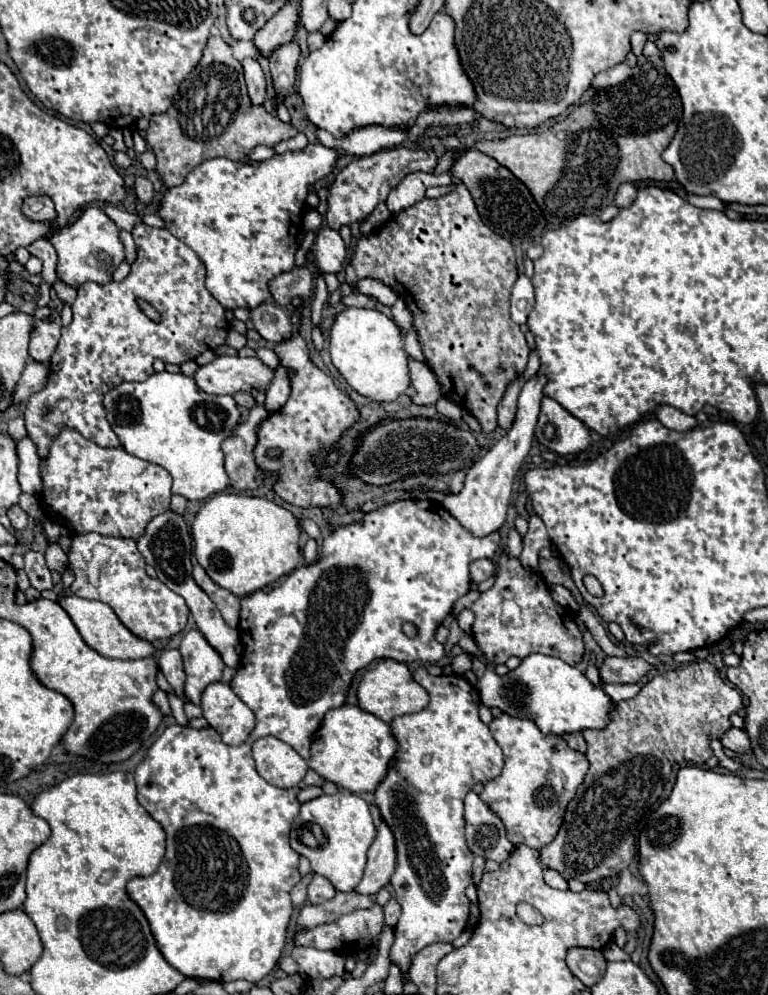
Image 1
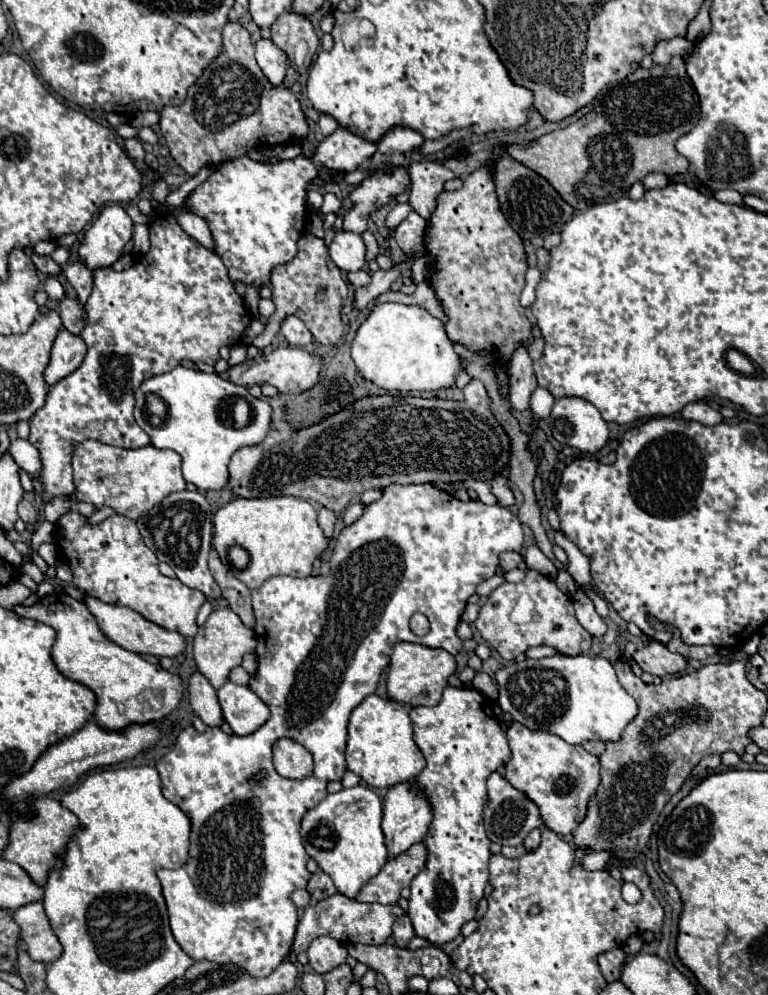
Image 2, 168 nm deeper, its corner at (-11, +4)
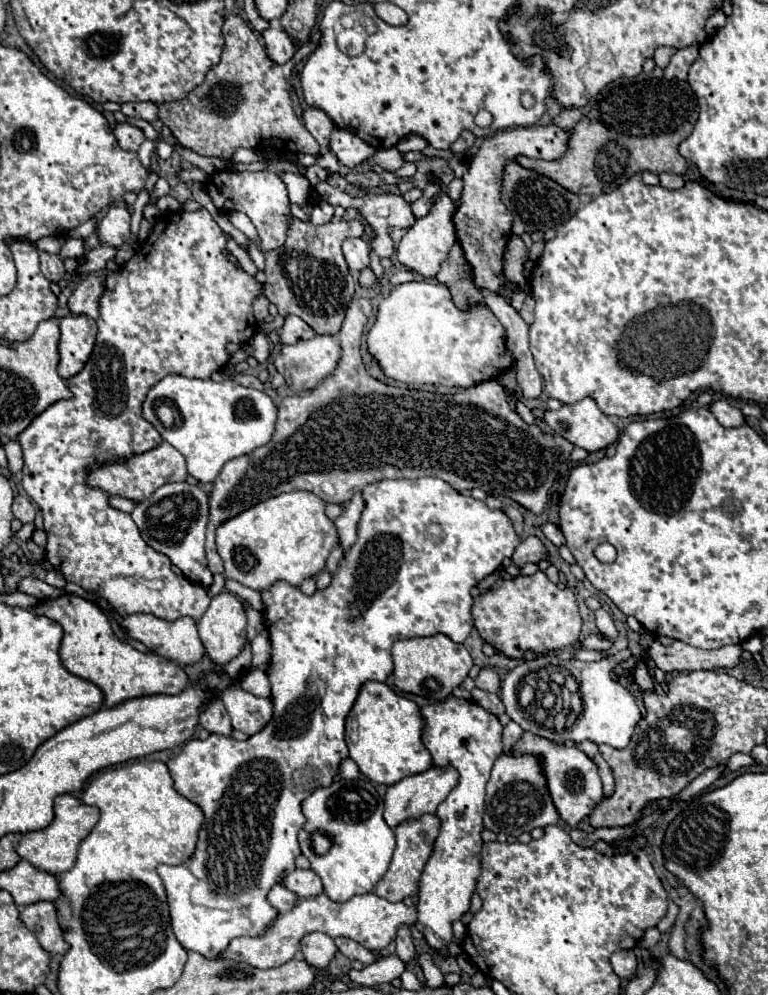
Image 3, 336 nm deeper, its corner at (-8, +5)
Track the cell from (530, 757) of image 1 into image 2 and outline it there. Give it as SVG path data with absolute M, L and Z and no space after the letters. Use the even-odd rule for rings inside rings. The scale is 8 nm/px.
M513 723L507 731L511 759L505 769L505 777L511 785L523 791L531 801L539 805L545 827L551 827L557 835L569 835L585 819L587 803L597 793L601 783L599 759L587 753L581 745L569 745L557 735L545 731L529 731L527 727Z

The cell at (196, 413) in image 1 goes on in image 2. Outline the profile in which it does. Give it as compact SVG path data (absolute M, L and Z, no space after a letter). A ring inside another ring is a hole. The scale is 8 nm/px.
M175 367L169 373L151 377L135 391L135 421L151 437L151 445L173 449L183 457L183 477L197 489L221 489L227 485L227 463L241 447L259 445L271 427L271 405L265 399L249 395L247 387L235 385L221 375L207 375L187 367ZM243 397L251 407L251 423L243 429L233 425L233 405ZM161 399L167 403L167 415L161 415Z

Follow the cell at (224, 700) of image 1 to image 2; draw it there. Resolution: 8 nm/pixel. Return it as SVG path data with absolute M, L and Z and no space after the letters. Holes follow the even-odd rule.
M227 681L217 691L223 717L235 735L251 735L269 719L269 707L249 687Z

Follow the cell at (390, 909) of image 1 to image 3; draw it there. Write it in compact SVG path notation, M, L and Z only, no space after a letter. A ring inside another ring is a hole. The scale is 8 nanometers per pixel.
M404 924L398 928L398 934L394 938L396 942L396 954L402 962L410 962L414 956L416 956L416 950L414 950L414 940L412 940L412 934L410 934L410 926Z

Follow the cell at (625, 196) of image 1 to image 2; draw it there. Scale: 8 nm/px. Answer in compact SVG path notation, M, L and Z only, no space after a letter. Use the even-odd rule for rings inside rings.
M651 173L643 179L647 189L657 189L657 187L667 187L669 185L669 177L665 173Z

